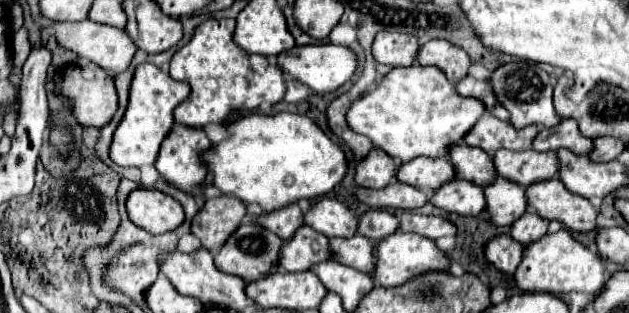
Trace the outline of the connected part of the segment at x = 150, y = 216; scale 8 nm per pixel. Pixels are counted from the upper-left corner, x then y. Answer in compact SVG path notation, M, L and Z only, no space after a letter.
M135 189L127 197L127 215L141 229L157 235L173 231L183 221L183 207L157 189Z

